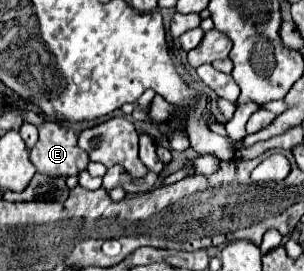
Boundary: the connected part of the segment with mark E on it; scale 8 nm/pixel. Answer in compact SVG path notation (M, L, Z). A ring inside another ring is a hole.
M44 121L38 125L40 139L30 151L32 165L46 175L78 175L88 167L90 157L80 151L78 135L64 123Z

